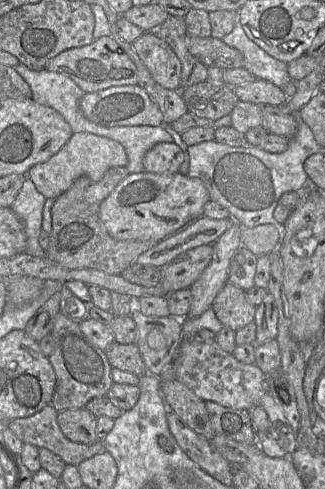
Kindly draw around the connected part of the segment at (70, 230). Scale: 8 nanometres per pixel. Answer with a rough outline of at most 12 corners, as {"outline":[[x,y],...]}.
{"outline":[[81,176],[55,199],[45,255],[120,275],[158,242],[118,240],[100,204],[127,176]]}

